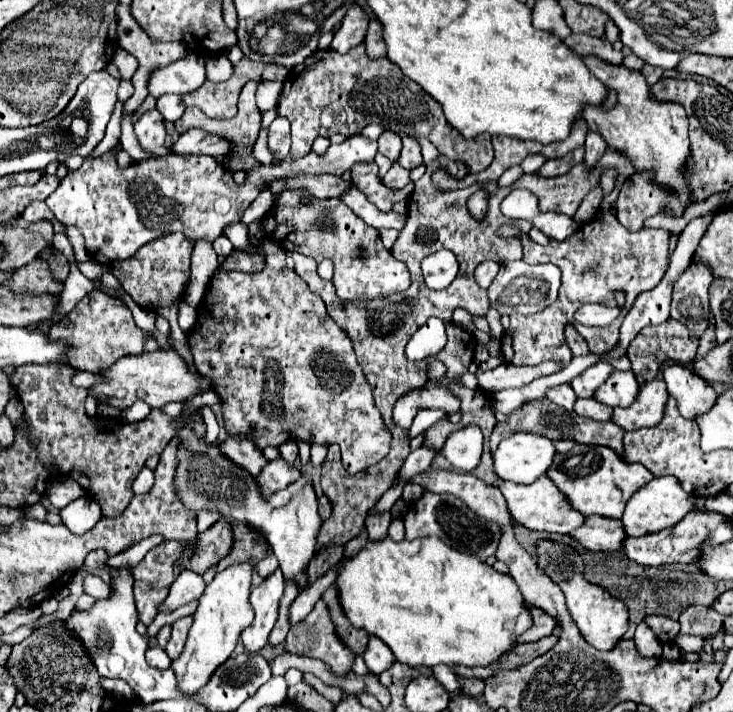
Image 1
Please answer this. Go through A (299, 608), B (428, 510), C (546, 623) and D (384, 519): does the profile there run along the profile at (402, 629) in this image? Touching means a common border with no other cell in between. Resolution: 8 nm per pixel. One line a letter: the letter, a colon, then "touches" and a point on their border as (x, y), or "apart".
A: touches (335, 574)
B: touches (447, 544)
C: touches (529, 626)
D: touches (377, 540)

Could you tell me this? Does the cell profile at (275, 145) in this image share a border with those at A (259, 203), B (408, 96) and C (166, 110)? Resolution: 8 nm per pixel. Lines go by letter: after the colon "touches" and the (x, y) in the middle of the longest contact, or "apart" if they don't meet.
A: apart
B: touches (289, 133)
C: apart

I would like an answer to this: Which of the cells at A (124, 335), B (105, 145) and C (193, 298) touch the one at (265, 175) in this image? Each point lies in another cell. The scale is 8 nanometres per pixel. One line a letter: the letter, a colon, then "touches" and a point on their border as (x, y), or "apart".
A: apart
B: touches (101, 154)
C: touches (203, 239)

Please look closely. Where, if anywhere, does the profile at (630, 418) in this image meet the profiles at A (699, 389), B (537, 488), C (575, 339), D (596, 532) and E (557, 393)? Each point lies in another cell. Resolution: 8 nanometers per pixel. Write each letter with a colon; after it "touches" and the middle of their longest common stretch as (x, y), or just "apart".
A: touches (664, 377)
B: apart
C: apart
D: apart
E: apart

